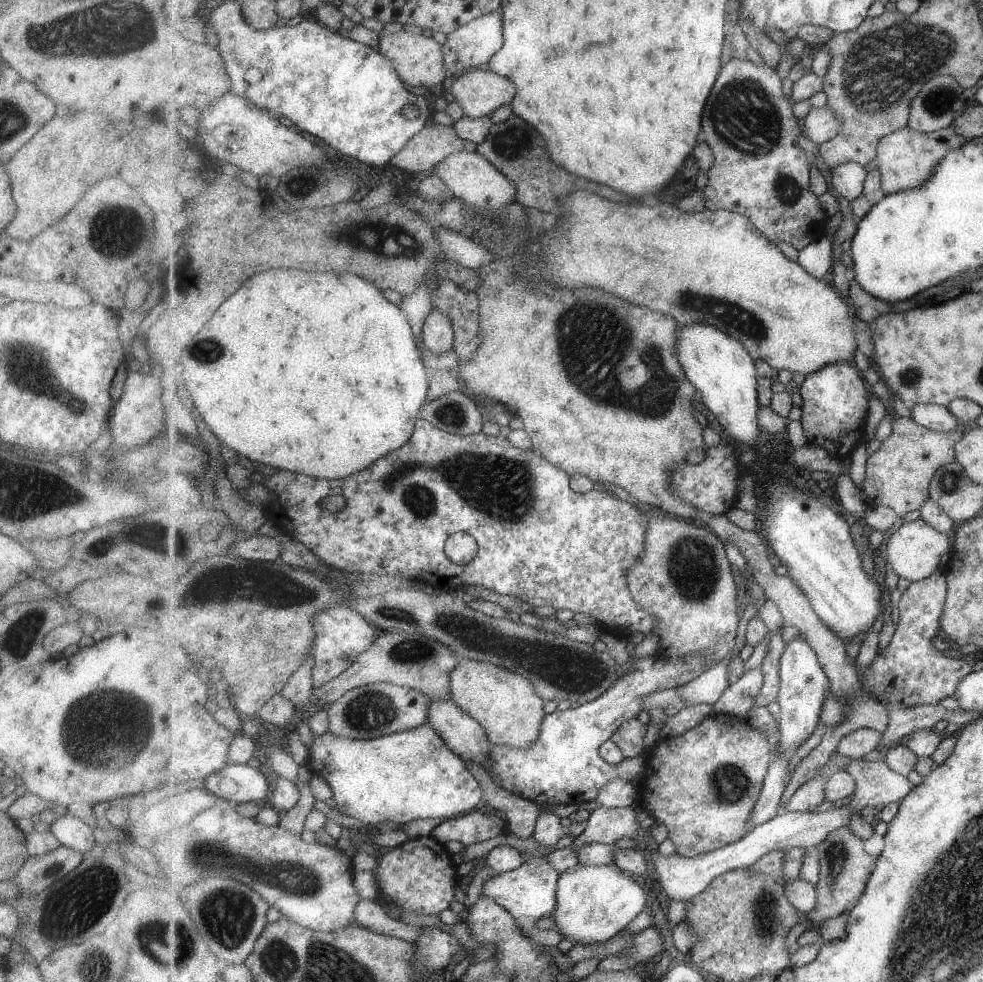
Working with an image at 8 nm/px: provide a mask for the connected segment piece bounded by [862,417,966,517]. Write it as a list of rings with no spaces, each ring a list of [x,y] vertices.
[[[896,417],[892,433],[882,441],[881,448],[866,462],[862,490],[872,506],[894,508],[902,517],[920,509],[930,498],[930,484],[935,473],[946,464],[957,462],[956,444],[963,430],[934,431],[907,417]]]

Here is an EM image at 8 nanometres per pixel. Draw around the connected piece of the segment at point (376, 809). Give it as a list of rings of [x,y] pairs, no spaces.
[[[429,722],[400,733],[359,740],[335,735],[329,728],[320,735],[313,734],[307,749],[304,766],[311,777],[317,776],[327,782],[332,791],[331,799],[335,802],[334,808],[369,825],[387,820],[401,825],[419,818],[450,819],[470,813],[484,799],[481,782],[471,770],[467,770],[463,759]]]

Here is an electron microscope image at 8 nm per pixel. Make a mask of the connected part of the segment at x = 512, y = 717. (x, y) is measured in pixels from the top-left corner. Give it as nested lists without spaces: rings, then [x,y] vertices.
[[[477,659],[461,660],[450,672],[452,699],[471,716],[475,717],[485,729],[492,744],[511,748],[529,748],[538,738],[545,715],[546,700],[535,690],[535,685],[527,677],[508,668]]]

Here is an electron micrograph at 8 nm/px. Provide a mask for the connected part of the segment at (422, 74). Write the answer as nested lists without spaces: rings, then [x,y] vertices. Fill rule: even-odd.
[[[403,29],[396,33],[381,33],[379,50],[385,53],[395,64],[401,80],[406,86],[422,86],[437,89],[447,78],[448,68],[444,59],[443,45],[435,37],[425,37],[419,33],[410,33]]]

